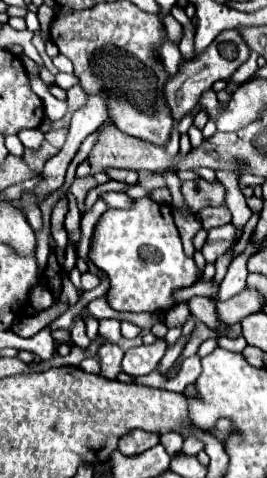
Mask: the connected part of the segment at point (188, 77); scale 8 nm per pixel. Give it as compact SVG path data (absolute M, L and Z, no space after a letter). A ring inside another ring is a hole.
M216 36L202 54L184 62L178 74L170 78L164 94L164 98L168 98L168 110L172 114L172 120L184 118L198 104L202 92L212 88L216 80L228 80L238 70L238 66L248 60L248 56L250 56L250 48L246 46L244 40L220 40L220 36Z

